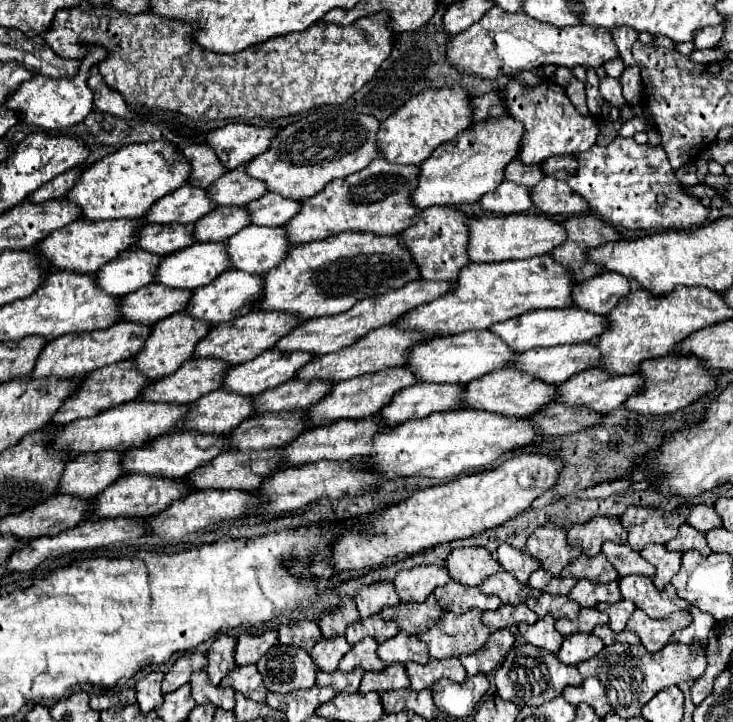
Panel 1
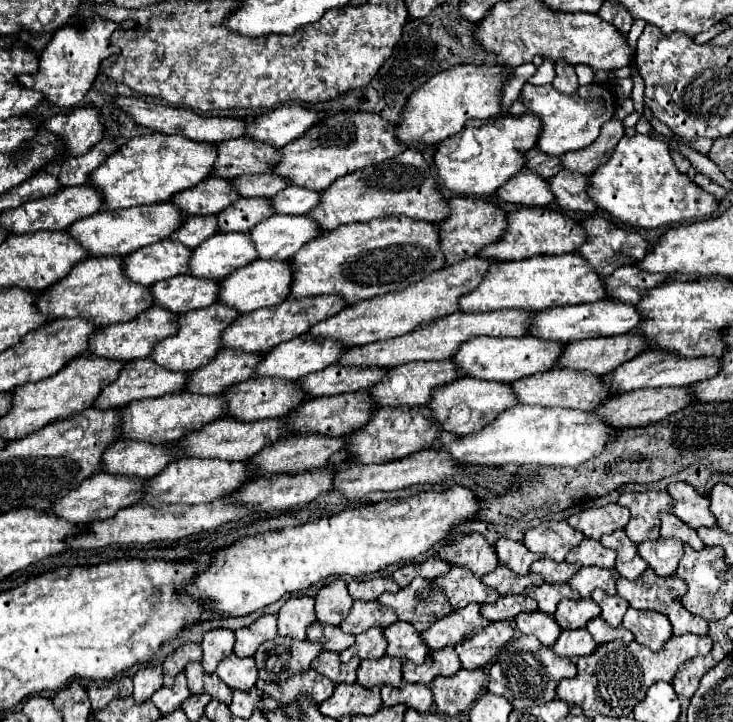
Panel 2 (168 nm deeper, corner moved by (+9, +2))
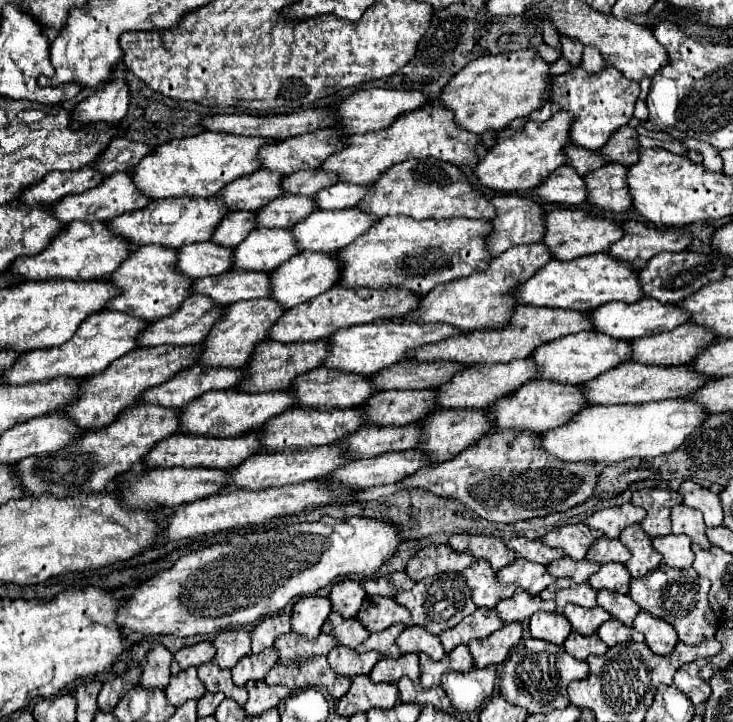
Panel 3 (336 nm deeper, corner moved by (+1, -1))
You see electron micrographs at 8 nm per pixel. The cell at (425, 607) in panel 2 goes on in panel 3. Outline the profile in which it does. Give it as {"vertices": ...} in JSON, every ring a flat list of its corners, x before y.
{"vertices":[[442,573,442,575,422,579,410,591,398,591,394,599,398,605,410,611,414,625,424,627,434,635,458,625,464,617,476,611,476,605,470,599,470,589,466,587,466,581,462,579,460,573]]}

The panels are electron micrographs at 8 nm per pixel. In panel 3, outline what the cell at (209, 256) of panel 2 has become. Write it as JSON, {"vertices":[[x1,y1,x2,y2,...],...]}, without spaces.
{"vertices":[[254,229,232,249,232,269,268,273,298,253,294,245,294,235,288,229]]}

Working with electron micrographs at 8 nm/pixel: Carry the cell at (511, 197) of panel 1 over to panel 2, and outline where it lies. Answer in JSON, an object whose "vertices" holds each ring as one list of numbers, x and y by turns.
{"vertices":[[518,172,510,178,500,190,500,200,522,204,522,206,548,206,554,202,554,194,546,178,538,176,536,172]]}

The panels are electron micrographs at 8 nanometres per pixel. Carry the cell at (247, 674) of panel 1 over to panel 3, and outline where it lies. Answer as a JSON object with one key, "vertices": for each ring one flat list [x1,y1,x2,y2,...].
{"vertices":[[266,649,262,655,246,655,232,667,232,681,238,687,244,687,248,681,262,681,276,665,276,659,276,649]]}

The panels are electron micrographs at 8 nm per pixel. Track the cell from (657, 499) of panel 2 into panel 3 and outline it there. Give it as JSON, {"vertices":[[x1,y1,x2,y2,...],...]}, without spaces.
{"vertices":[[640,489,634,491,632,503,646,509,646,519,642,519,640,527,654,539,670,535,670,509,682,503,682,495,670,489]]}

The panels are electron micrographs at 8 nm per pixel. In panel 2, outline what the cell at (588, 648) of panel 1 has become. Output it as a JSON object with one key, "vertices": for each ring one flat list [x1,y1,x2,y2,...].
{"vertices":[[580,628,580,630,562,630,562,634,556,640,556,644,552,646,552,650,558,656,576,660,580,656,590,656,596,650,596,646,598,644,592,640,590,632,586,628]]}

